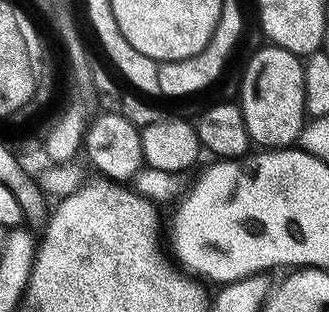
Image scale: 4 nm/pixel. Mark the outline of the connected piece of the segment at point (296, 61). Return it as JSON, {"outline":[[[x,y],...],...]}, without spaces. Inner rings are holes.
{"outline":[[[272,45],[255,52],[241,75],[239,106],[243,121],[247,121],[250,144],[261,149],[292,148],[307,122],[302,60],[287,49]]]}

